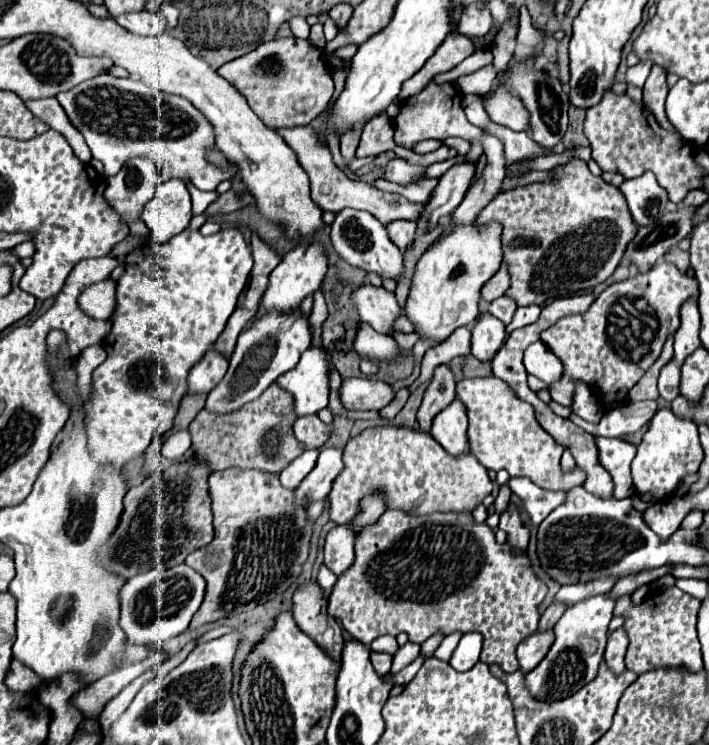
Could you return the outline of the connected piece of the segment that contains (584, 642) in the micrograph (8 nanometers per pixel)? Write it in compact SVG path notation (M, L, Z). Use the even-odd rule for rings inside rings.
M606 595L590 597L588 601L580 601L578 605L566 609L566 613L554 625L556 639L548 655L540 661L536 669L524 675L526 689L536 701L544 701L544 703L560 701L580 691L598 675L598 667L604 659L606 633L608 633L608 623L612 619L612 609L614 609L614 599L608 599Z

